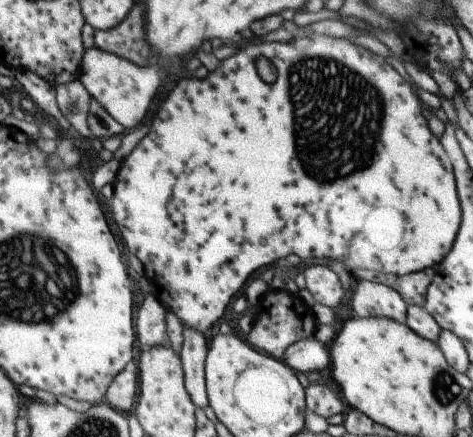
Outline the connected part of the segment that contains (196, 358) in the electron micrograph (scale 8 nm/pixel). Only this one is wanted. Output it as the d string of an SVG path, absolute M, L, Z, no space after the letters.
M184 328L181 330L181 344L178 358L183 374L183 387L194 408L207 407L205 382L203 381L203 364L207 353L206 341L197 330Z

